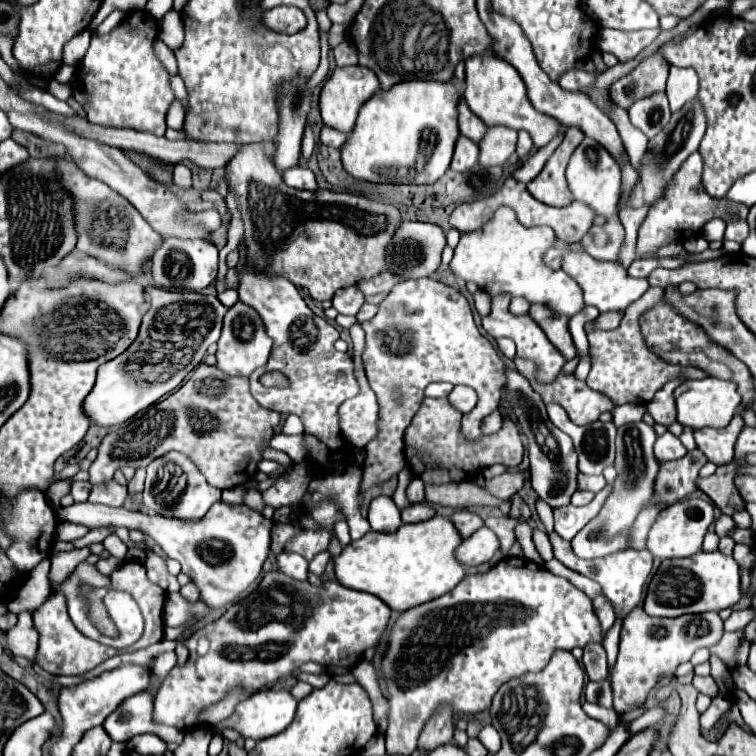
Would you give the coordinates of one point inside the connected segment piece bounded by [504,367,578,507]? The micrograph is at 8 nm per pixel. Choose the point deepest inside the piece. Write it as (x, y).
(553, 462)

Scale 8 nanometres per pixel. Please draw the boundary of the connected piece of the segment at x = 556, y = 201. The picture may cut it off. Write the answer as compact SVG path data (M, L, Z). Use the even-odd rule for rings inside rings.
M570 127L566 131L566 139L558 145L552 157L546 161L540 175L528 183L528 191L542 203L552 207L566 207L572 203L572 193L568 189L564 169L568 165L570 155L584 139L584 133L578 127Z

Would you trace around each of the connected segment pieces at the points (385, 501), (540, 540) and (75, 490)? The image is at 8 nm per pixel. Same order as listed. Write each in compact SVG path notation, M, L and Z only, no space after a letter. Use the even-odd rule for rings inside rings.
M376 497L370 503L368 521L374 531L384 531L384 533L392 533L402 525L400 509L394 505L392 497Z
M530 519L530 523L532 523L532 533L534 533L534 545L536 545L536 549L538 549L540 557L542 557L544 561L550 561L554 555L552 555L552 545L550 545L548 533L540 531L532 519Z
M74 481L70 487L70 495L74 501L86 501L90 493L90 483L88 481Z

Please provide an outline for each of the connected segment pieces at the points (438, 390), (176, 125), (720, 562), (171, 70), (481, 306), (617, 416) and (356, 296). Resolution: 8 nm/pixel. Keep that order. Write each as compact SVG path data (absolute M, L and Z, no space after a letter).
M430 383L426 387L426 397L448 397L454 385L450 383Z
M174 101L168 109L168 115L166 115L166 123L170 129L182 129L184 127L184 109L180 105L180 101Z
M720 551L696 553L686 559L664 559L654 573L648 595L644 599L644 611L650 617L678 617L686 613L706 613L722 611L734 607L742 599L740 587L740 567L732 555Z
M157 38L158 40L154 43L154 51L160 62L166 67L166 70L170 75L178 74L177 61L174 52L169 49L165 43Z
M476 291L476 295L474 295L474 307L480 313L480 317L486 317L490 313L490 301L488 301L488 295L484 291Z
M620 405L620 407L614 407L612 409L612 423L616 427L622 427L626 423L640 421L642 415L644 415L644 411L646 411L644 405Z
M344 287L334 293L332 303L334 303L334 309L342 315L356 315L364 305L364 295L360 293L358 287Z

